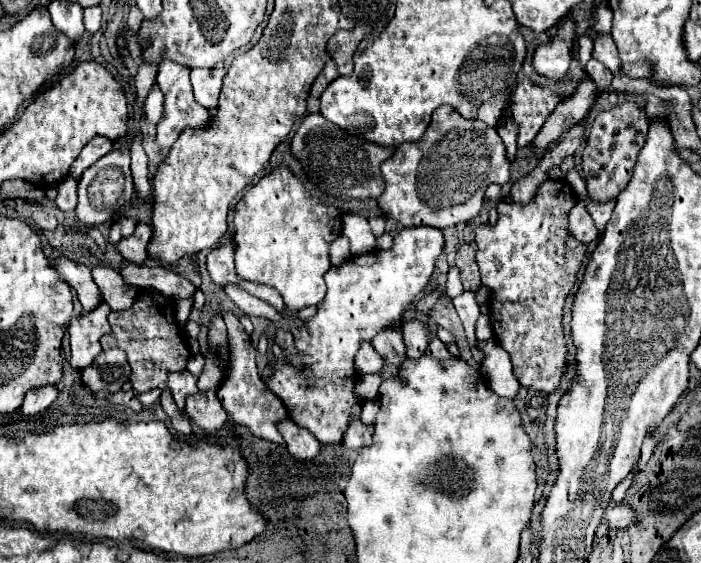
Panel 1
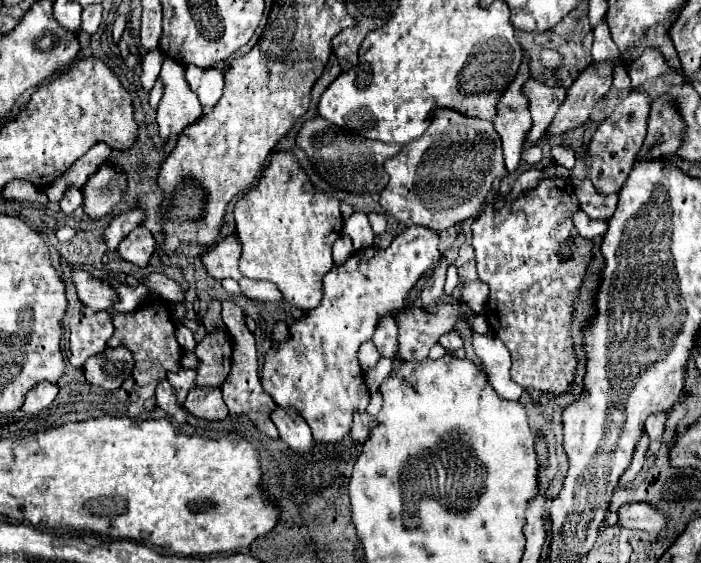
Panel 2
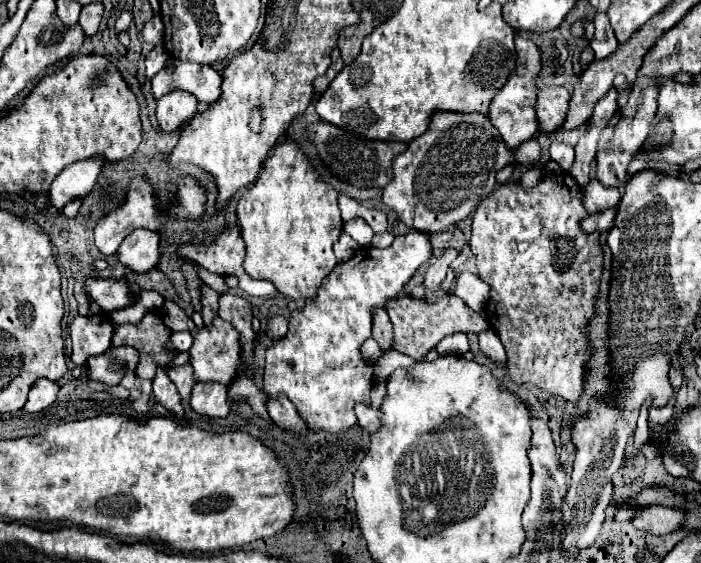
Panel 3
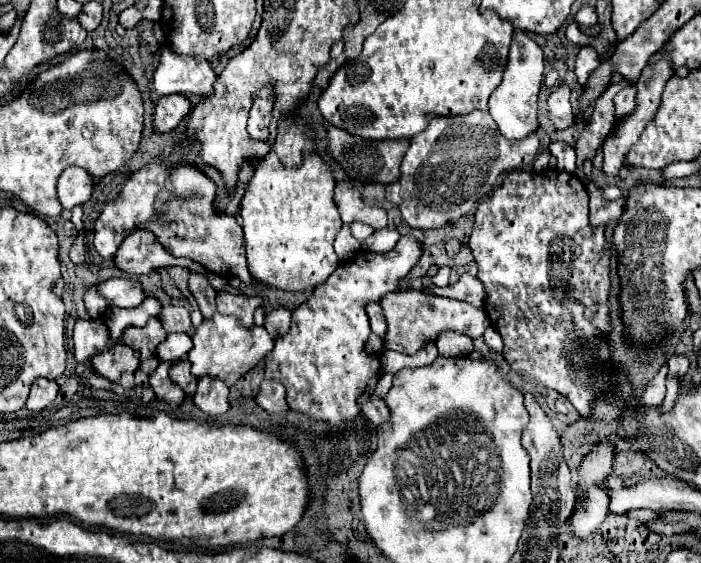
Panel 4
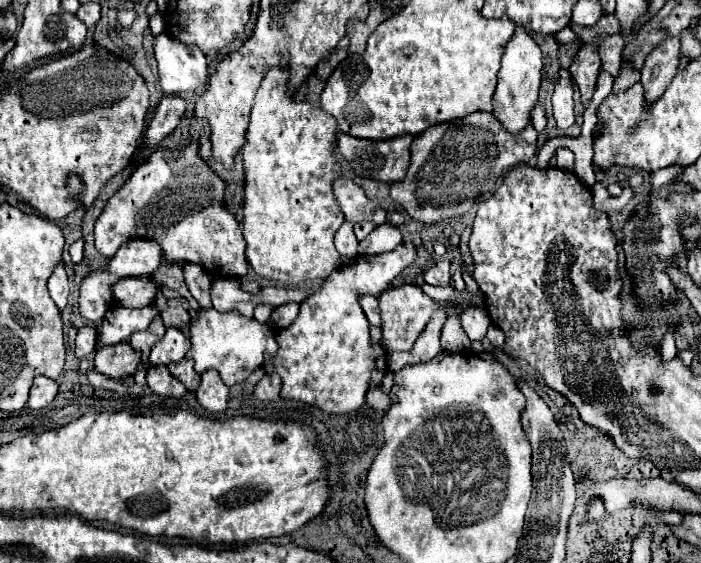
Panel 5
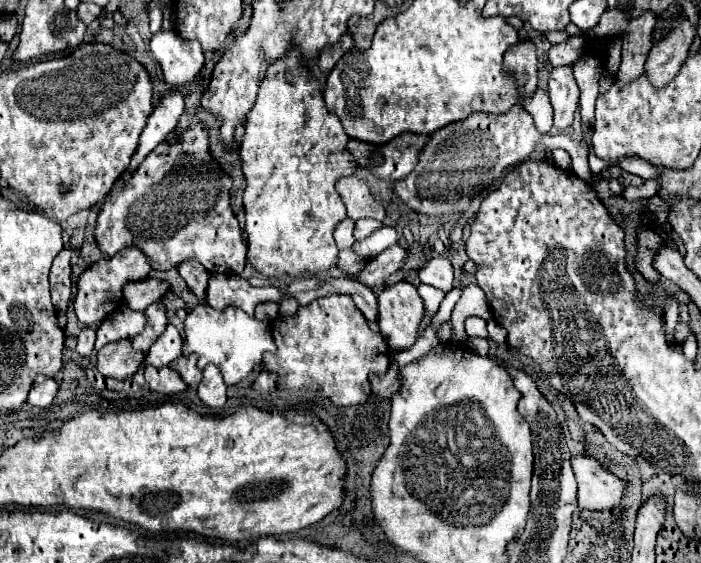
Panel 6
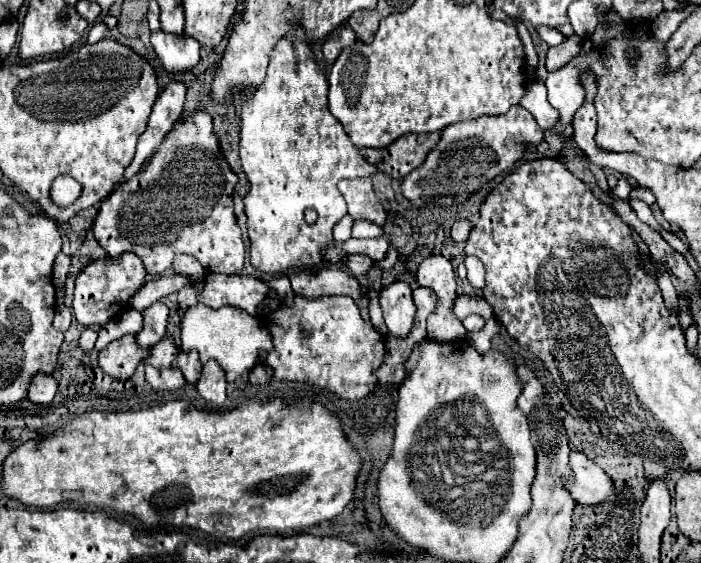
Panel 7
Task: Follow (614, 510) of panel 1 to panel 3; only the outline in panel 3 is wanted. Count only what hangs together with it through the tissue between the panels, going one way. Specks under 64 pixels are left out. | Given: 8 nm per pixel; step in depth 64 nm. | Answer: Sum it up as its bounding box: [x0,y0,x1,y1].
[630,506,684,536]

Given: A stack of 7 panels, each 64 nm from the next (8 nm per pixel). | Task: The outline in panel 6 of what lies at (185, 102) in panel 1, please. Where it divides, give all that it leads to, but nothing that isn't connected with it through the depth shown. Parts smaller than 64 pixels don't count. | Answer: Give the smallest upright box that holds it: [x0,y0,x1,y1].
[128,90,184,172]

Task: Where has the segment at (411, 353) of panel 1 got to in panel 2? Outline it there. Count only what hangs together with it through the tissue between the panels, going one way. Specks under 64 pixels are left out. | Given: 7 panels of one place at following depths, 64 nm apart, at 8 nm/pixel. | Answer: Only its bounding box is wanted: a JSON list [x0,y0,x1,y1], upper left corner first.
[398,300,462,360]

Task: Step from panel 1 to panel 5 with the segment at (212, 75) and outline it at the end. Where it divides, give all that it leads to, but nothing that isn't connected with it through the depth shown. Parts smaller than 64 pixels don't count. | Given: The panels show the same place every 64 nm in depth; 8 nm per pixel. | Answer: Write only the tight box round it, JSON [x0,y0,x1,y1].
[154,32,208,94]

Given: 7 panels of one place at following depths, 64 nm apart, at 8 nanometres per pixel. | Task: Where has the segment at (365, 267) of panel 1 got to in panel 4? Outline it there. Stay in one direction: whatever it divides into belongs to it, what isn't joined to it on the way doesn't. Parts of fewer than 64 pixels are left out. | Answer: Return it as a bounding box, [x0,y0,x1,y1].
[266,236,422,428]

